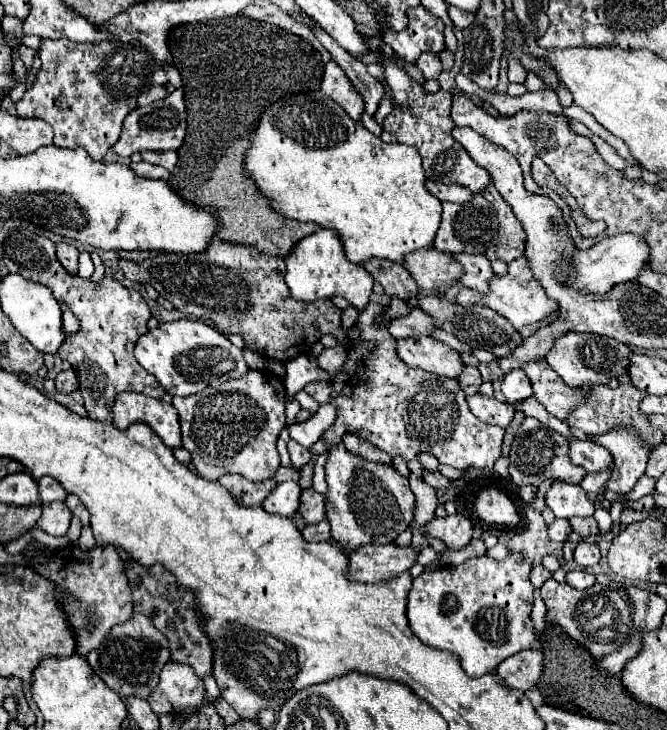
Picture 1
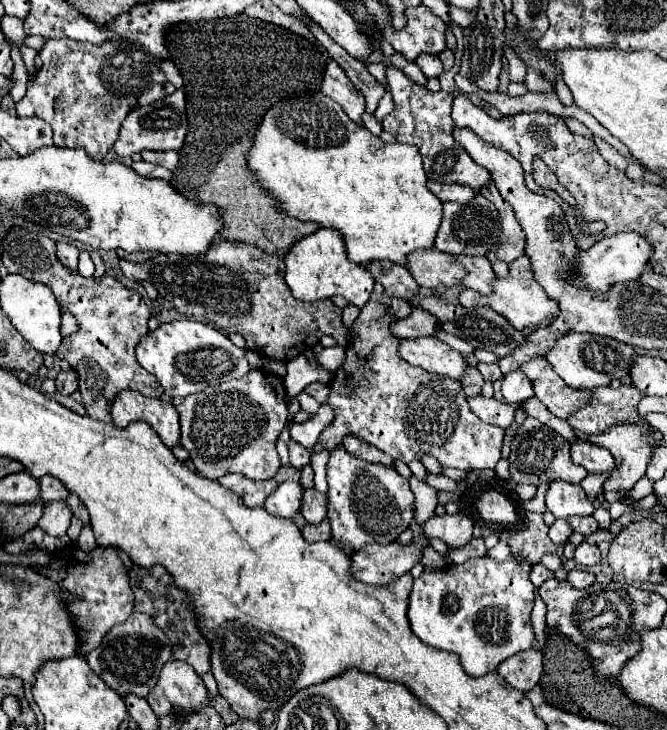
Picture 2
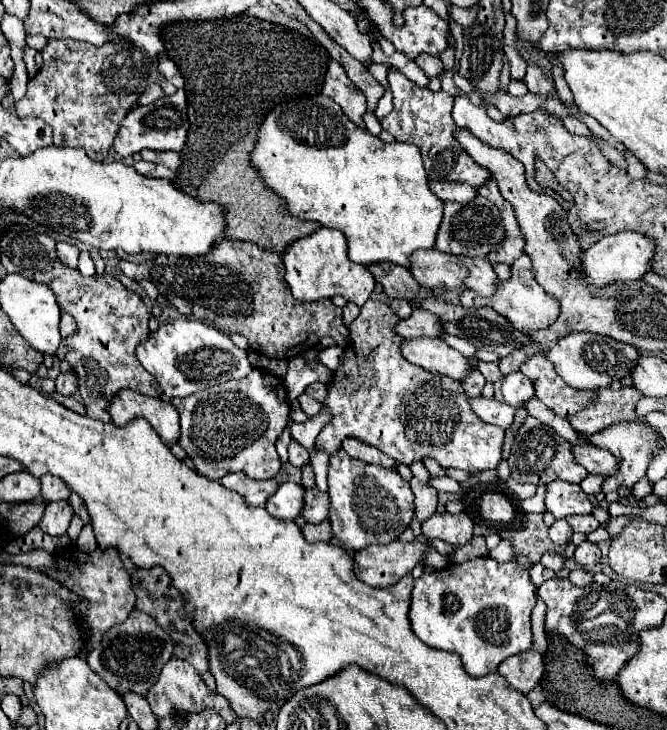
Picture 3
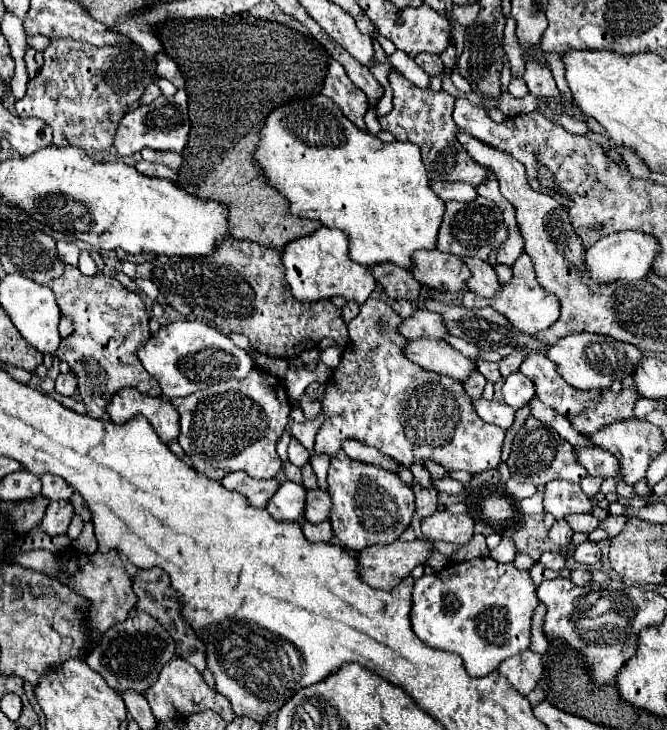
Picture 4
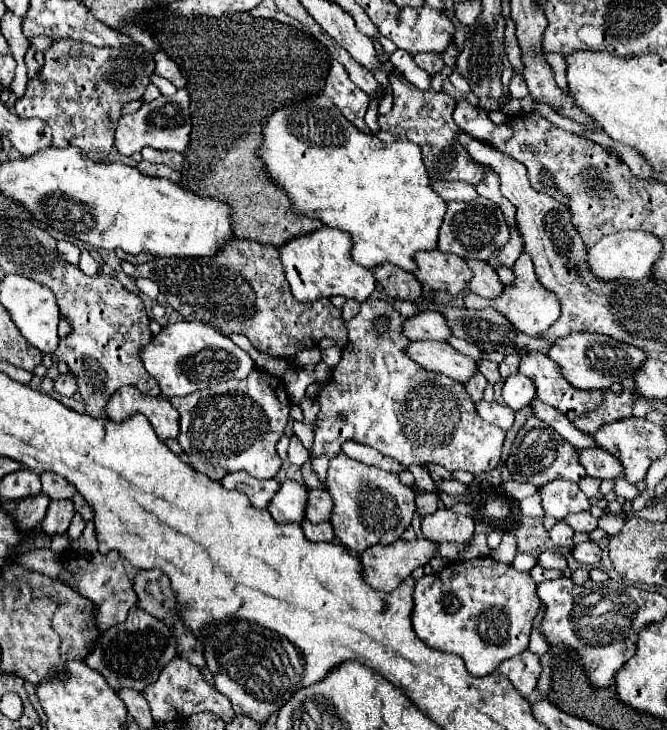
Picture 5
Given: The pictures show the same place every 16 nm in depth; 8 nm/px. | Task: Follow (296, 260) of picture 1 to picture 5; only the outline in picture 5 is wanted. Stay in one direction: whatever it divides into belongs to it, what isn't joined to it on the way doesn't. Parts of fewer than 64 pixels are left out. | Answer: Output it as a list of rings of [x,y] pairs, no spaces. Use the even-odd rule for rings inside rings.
[[[326,228],[314,230],[304,236],[296,236],[280,246],[280,260],[286,272],[286,280],[292,294],[300,302],[312,302],[318,298],[330,298],[342,294],[346,298],[356,298],[364,302],[374,290],[374,274],[352,260],[352,236],[348,232]]]

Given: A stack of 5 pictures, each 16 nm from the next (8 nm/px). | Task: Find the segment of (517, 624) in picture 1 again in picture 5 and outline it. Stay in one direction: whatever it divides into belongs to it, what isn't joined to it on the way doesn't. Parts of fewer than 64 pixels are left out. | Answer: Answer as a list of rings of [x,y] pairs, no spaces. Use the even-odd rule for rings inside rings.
[[[486,556],[486,558],[464,560],[464,562],[450,562],[442,572],[426,574],[424,578],[420,578],[414,590],[412,624],[414,624],[414,632],[426,646],[434,650],[458,654],[464,660],[470,674],[488,676],[494,670],[498,670],[498,666],[504,660],[528,648],[534,616],[542,606],[544,602],[538,598],[536,584],[530,578],[530,574],[516,572],[512,564],[500,564],[494,558]]]

